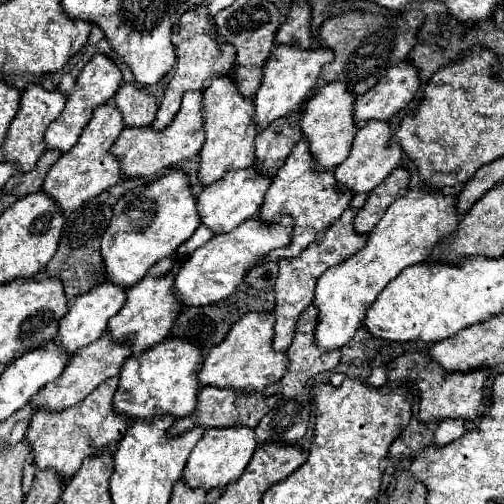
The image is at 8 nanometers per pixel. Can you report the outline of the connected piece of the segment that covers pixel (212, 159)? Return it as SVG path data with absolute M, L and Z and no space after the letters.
M218 76L202 92L202 118L206 140L200 150L200 168L198 178L202 186L210 186L226 176L230 170L250 168L254 162L254 138L256 130L250 126L250 114L254 114L254 104L248 98L242 98L230 80L230 76Z

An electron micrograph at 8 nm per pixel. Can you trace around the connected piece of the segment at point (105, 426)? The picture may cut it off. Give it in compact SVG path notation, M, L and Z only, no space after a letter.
M118 376L104 380L92 394L88 394L78 406L70 410L62 410L58 414L34 414L30 418L30 426L26 430L26 442L32 448L34 468L36 470L56 470L56 474L68 482L76 470L82 466L84 458L94 456L102 448L116 444L122 440L128 422L120 414L112 410L112 398L118 386Z

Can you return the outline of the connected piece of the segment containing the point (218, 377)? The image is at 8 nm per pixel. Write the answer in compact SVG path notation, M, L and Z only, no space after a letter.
M250 312L242 316L232 328L226 338L214 346L204 358L204 364L198 372L198 384L216 386L216 388L232 388L238 394L248 392L262 392L272 382L280 380L286 372L286 352L272 350L272 336L274 336L274 316L266 312Z

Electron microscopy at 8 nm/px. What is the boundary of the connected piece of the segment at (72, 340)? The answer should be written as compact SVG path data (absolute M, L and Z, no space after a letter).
M104 282L102 286L98 286L98 290L90 290L90 294L86 294L86 296L82 294L82 298L74 298L74 302L70 302L66 316L60 320L54 342L60 348L64 348L64 352L68 356L76 354L76 350L88 346L90 342L98 340L106 332L108 320L118 314L118 310L124 306L124 302L126 302L126 292L118 290L118 286L110 286L110 282Z

